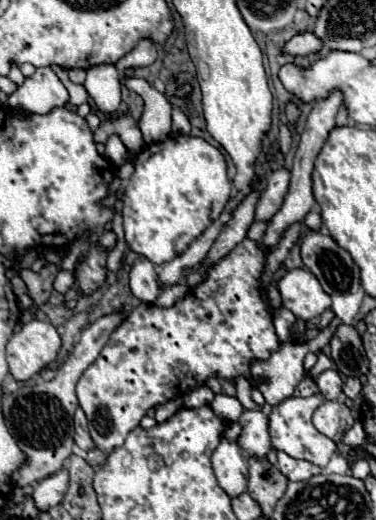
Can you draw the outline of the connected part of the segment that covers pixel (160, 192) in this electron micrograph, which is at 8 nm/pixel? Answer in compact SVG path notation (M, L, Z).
M169 136L169 138L163 140L163 142L147 144L147 146L135 156L133 166L135 166L135 172L131 174L131 178L129 178L127 186L125 186L125 194L123 194L123 228L125 228L125 240L127 240L127 244L129 244L129 248L131 248L133 252L137 252L139 256L145 256L149 262L153 262L153 264L167 264L167 262L171 262L175 256L183 254L183 252L189 248L189 244L191 244L197 236L201 236L201 234L205 232L205 228L213 222L211 214L213 214L213 202L215 202L215 198L229 198L229 194L231 194L231 182L229 182L229 178L227 178L225 158L223 158L223 154L221 154L215 146L211 146L211 144L209 144L207 140L203 140L203 138L195 138L195 136Z

